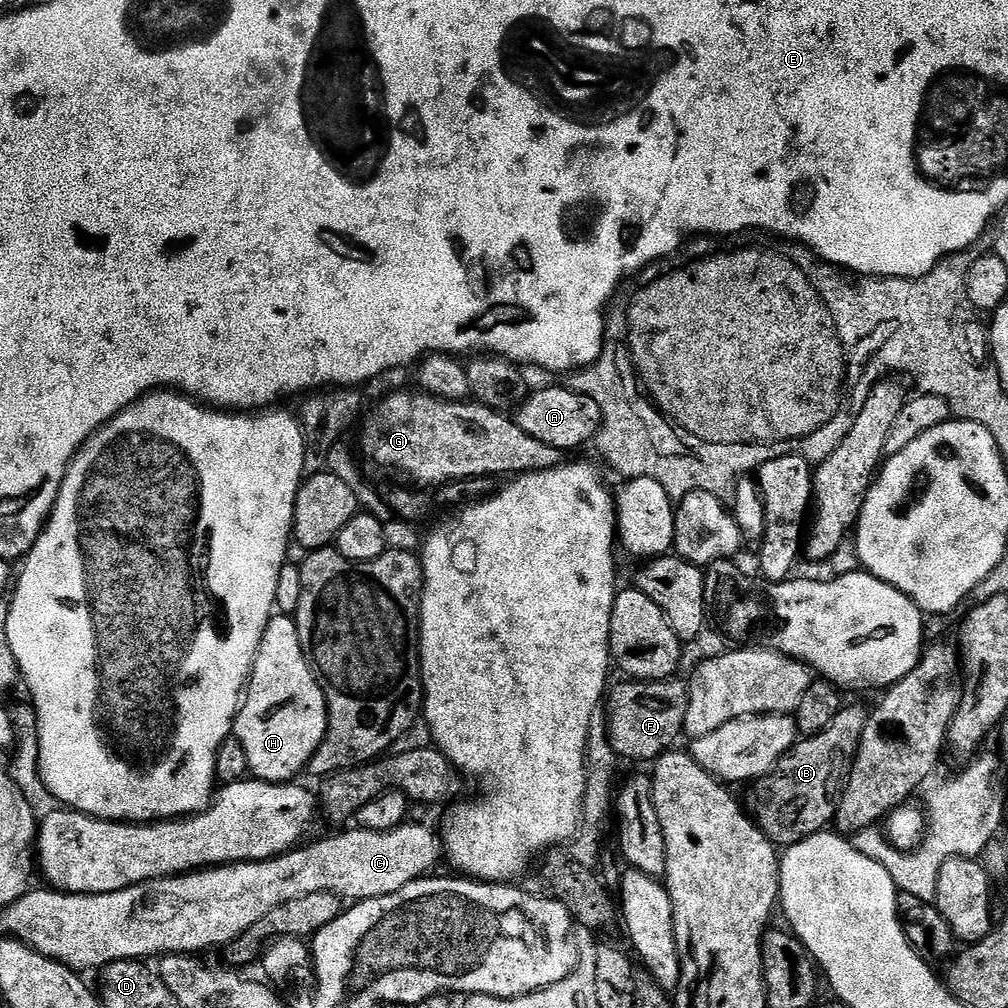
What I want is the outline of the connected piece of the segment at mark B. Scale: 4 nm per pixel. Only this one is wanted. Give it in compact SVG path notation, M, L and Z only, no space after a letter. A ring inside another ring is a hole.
M852 704L849 708L847 705L841 707L840 712L833 718L832 724L823 728L816 736L805 736L797 739L796 722L791 715L749 716L728 722L724 726L720 726L715 732L703 735L700 739L692 740L688 752L711 776L724 784L758 778L768 773L776 765L769 776L764 776L761 780L753 782L752 789L748 792L748 804L746 800L746 811L755 820L756 825L767 834L768 839L773 844L787 846L825 831L835 821L838 803L836 756L840 760L846 759L845 761L847 761L850 754L855 753L864 733L865 719L866 712L863 712L858 705Z

